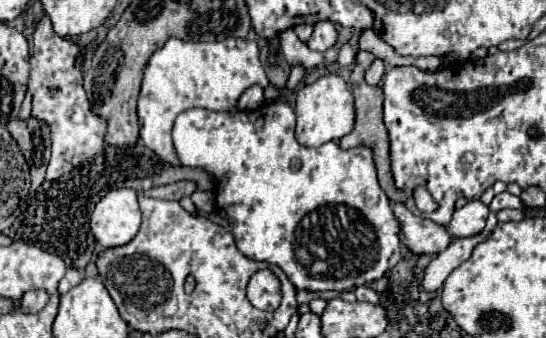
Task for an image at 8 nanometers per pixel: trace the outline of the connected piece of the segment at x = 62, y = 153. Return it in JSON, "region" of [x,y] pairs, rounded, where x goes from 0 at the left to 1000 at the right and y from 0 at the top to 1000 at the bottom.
{"region":[[[79,47],[60,95],[60,166],[57,166],[57,237],[60,278],[57,343],[79,361],[93,391],[93,479],[86,491],[86,533],[104,533],[112,515],[130,509],[152,473],[174,462],[192,438],[196,349],[167,331],[167,302],[152,266],[152,142],[126,112],[108,107],[93,59]]]}

